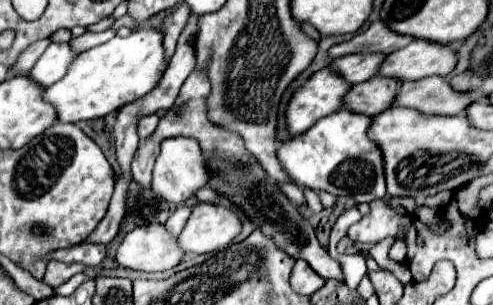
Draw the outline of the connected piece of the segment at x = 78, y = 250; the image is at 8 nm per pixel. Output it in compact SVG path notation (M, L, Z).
M80 243L80 245L66 247L66 249L56 249L52 253L54 253L54 259L58 261L66 261L66 263L80 261L86 267L96 267L104 259L104 245L102 243Z

